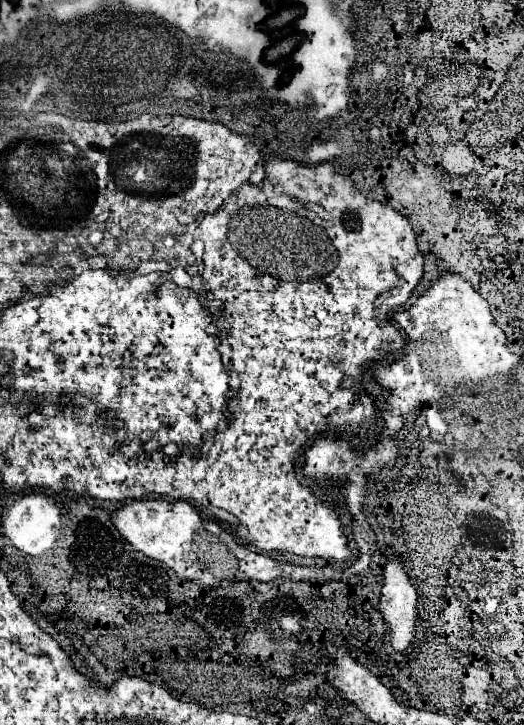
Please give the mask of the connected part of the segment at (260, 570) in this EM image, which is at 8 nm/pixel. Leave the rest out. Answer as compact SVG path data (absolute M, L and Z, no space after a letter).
M136 499L120 509L116 509L110 515L112 523L116 525L116 529L120 531L120 535L124 535L128 541L132 541L132 545L142 551L144 555L152 557L152 559L160 559L162 563L166 563L170 569L174 569L180 577L190 579L200 583L202 587L220 587L224 585L224 581L220 581L216 575L236 575L236 581L240 579L258 579L258 581L272 581L276 577L286 577L286 579L294 580L314 580L327 579L331 581L339 581L342 575L328 575L328 569L312 569L312 567L302 567L302 565L290 565L290 563L282 563L278 559L272 559L268 555L258 555L254 551L250 551L244 545L238 545L236 539L224 531L216 521L206 521L196 507L192 507L188 501L166 501L166 499Z

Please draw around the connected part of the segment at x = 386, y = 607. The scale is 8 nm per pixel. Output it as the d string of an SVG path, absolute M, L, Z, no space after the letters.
M390 557L384 565L384 579L382 579L382 591L380 591L380 601L378 601L378 613L386 621L390 629L390 645L394 647L396 653L406 653L410 655L412 643L416 643L418 637L418 585L410 581L402 561L398 557Z

